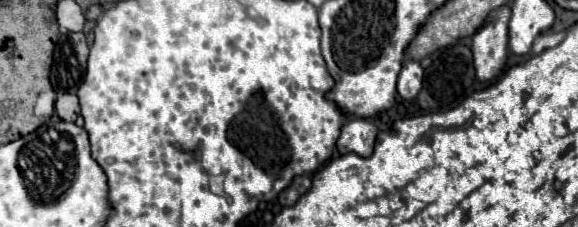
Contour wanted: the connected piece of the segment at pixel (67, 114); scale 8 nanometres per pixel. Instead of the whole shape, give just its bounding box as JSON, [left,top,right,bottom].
[55,93,79,121]

